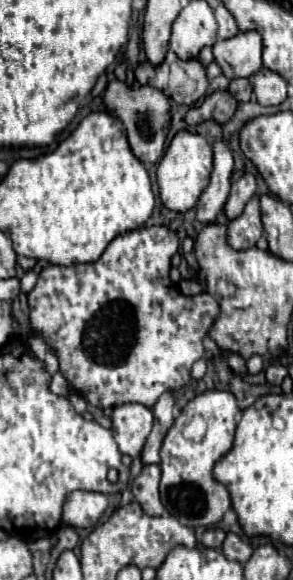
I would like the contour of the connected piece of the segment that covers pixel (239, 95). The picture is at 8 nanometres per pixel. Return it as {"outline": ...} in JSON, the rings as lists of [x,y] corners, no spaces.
{"outline":[[[232,79],[228,91],[232,91],[232,95],[236,95],[236,99],[240,99],[240,103],[246,103],[246,101],[250,101],[252,85],[248,79]]]}

